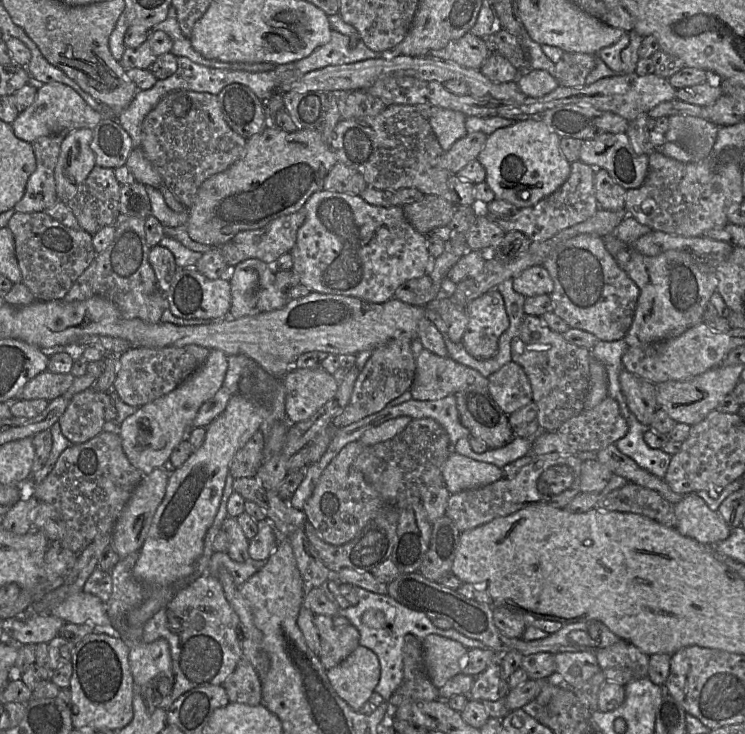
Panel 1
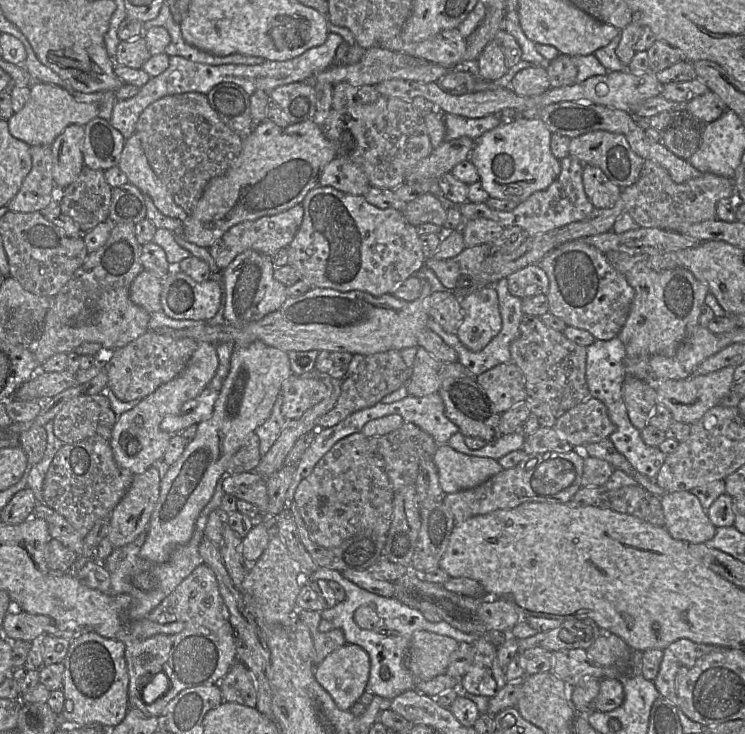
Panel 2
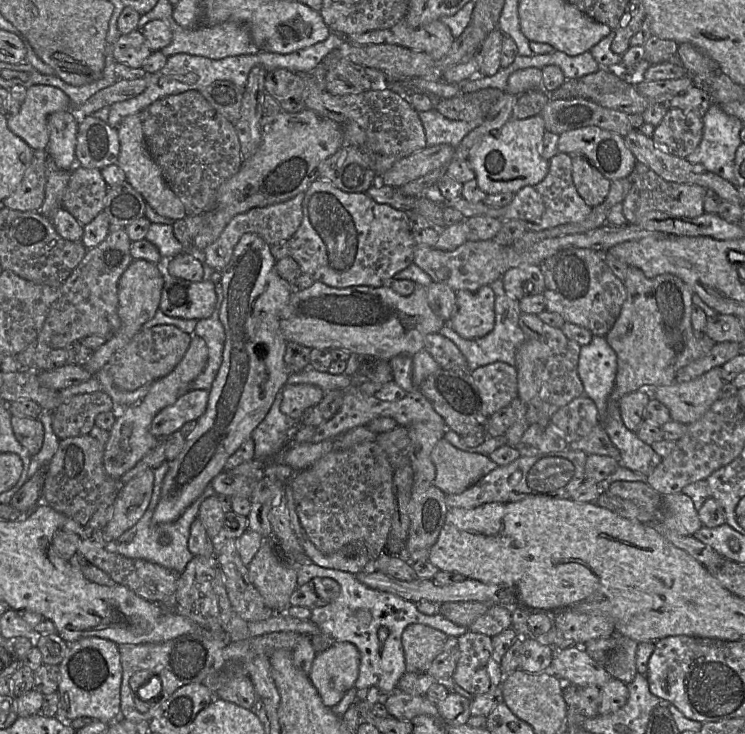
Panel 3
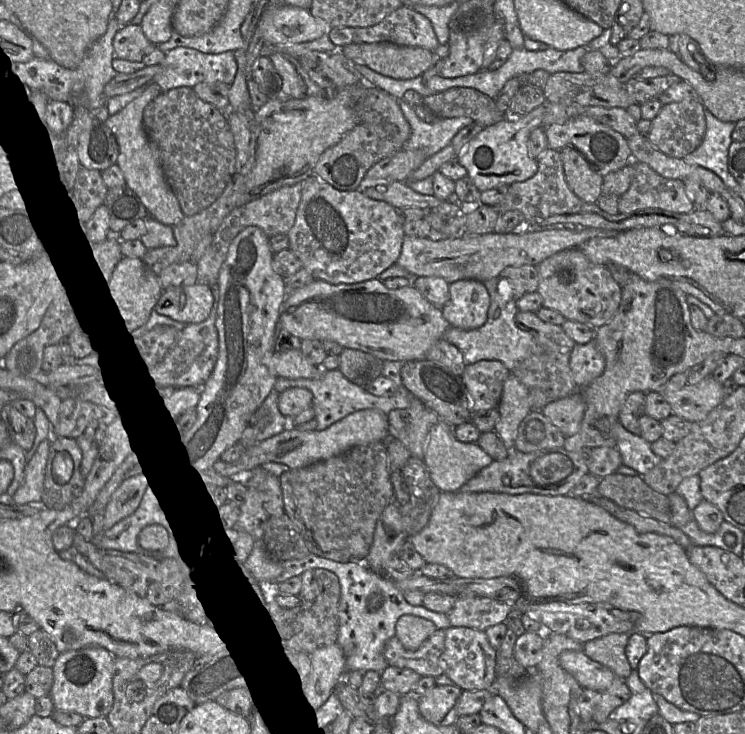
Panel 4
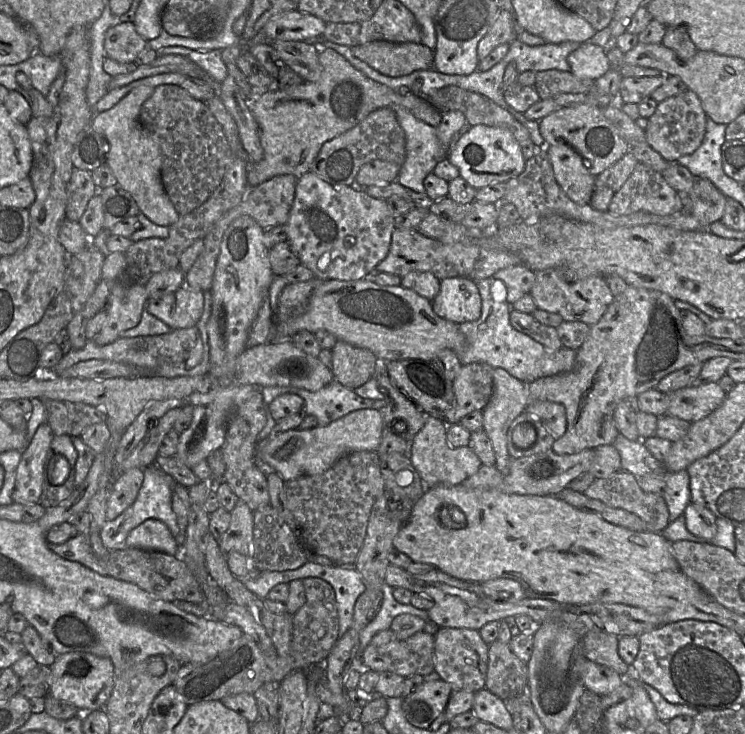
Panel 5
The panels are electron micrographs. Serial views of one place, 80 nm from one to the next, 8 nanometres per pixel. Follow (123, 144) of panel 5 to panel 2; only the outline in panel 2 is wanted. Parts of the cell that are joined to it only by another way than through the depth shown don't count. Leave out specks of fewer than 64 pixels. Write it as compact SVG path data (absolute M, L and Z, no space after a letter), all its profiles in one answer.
M135 133L125 141L124 149L121 154L119 168L126 174L128 181L136 186L144 195L149 195L153 200L156 208L165 216L178 218L185 221L188 214L177 204L174 196L166 186L166 184L157 176L152 169L146 157L144 149L138 135Z

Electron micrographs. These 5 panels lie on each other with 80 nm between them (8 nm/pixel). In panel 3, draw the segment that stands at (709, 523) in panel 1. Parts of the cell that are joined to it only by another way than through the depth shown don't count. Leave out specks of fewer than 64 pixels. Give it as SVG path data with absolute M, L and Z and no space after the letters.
M682 492L664 495L662 508L662 523L680 535L693 536L703 526L692 499Z

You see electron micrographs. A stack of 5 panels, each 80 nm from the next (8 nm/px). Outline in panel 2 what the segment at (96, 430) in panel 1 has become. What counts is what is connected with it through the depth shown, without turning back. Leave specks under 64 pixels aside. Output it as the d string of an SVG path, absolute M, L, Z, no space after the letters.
M103 394L70 399L53 419L53 432L64 444L73 444L96 435L100 415L111 408Z

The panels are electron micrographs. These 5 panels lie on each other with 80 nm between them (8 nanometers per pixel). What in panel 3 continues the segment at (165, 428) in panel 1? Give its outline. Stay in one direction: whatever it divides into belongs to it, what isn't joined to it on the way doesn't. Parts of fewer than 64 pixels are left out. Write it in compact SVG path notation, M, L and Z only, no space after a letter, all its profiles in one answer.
M192 335L187 352L173 371L153 382L148 394L136 405L117 411L117 418L110 430L103 456L104 469L109 476L119 479L157 446L159 438L152 435L149 430L152 420L162 409L173 405L190 390L191 383L203 372L207 361L208 347L205 341L197 335Z

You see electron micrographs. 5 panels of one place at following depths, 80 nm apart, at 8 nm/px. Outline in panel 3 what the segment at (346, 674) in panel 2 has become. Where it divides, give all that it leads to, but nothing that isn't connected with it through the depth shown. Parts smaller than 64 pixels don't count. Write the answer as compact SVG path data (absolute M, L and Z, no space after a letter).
M335 642L330 648L315 656L308 676L325 706L335 706L350 689L355 688L359 665L359 650L349 642Z

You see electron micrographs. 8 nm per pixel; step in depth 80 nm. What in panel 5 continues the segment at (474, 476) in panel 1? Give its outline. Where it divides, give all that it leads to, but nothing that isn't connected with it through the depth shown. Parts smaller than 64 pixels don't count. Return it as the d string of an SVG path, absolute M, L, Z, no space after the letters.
M426 416L421 430L409 443L409 457L428 488L436 485L456 486L474 475L482 466L478 456L469 447L453 448L447 442L448 425L441 419Z

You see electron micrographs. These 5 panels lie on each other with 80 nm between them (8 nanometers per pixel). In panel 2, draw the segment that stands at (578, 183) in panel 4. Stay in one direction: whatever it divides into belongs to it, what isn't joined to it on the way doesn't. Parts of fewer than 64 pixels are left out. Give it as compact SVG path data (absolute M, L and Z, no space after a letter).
M584 165L583 186L595 208L611 208L621 196L622 188L614 184L596 166Z

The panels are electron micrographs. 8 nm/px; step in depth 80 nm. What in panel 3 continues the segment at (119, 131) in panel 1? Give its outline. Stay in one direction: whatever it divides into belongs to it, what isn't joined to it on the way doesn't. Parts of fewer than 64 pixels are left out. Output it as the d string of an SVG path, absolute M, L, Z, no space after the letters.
M94 116L79 118L75 147L76 166L102 170L117 164L119 154L117 129Z

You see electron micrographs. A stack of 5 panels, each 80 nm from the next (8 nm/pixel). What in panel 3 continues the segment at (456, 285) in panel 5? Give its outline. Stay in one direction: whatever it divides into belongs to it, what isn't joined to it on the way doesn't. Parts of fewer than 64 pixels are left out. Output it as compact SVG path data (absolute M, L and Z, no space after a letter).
M491 287L459 290L455 295L456 311L447 324L465 339L477 339L490 333L495 324L495 295Z

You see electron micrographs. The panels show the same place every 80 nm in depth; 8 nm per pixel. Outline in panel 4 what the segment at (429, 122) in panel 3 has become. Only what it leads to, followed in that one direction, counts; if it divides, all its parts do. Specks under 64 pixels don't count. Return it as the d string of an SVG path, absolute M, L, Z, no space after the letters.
M400 100L399 105L411 128L403 149L420 149L430 157L447 147L462 128L474 123L470 117L439 118L434 123L426 123L417 117L407 102Z

